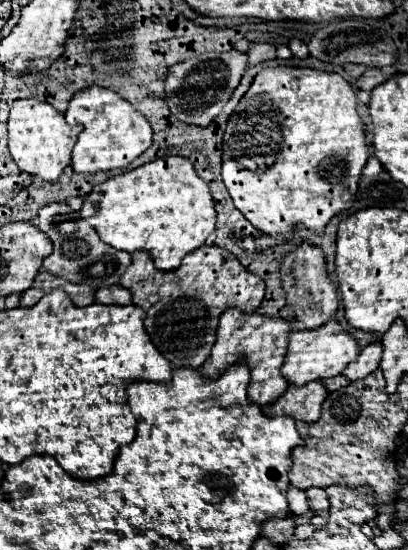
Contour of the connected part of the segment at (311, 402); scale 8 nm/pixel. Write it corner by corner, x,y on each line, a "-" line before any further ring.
310,382
306,386
288,386
288,390
270,406
262,406
268,416
292,416
294,420
304,420
312,424
320,418
320,406
326,398
326,390
320,382

